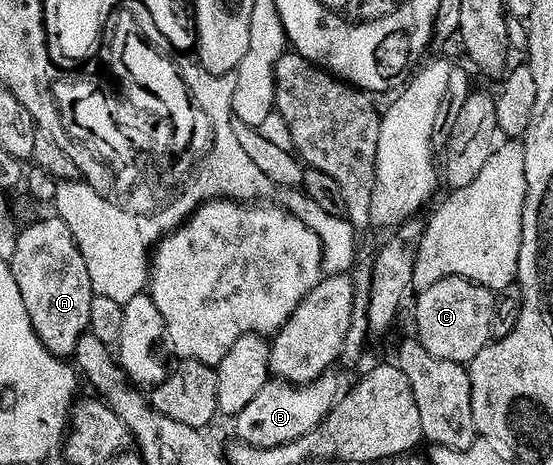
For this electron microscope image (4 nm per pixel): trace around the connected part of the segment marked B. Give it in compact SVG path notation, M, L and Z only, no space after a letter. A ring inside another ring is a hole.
M273 382L261 390L255 400L235 417L236 439L256 448L283 446L315 431L329 417L330 411L328 403L313 404L313 396L309 390L302 390L298 385L288 382Z

